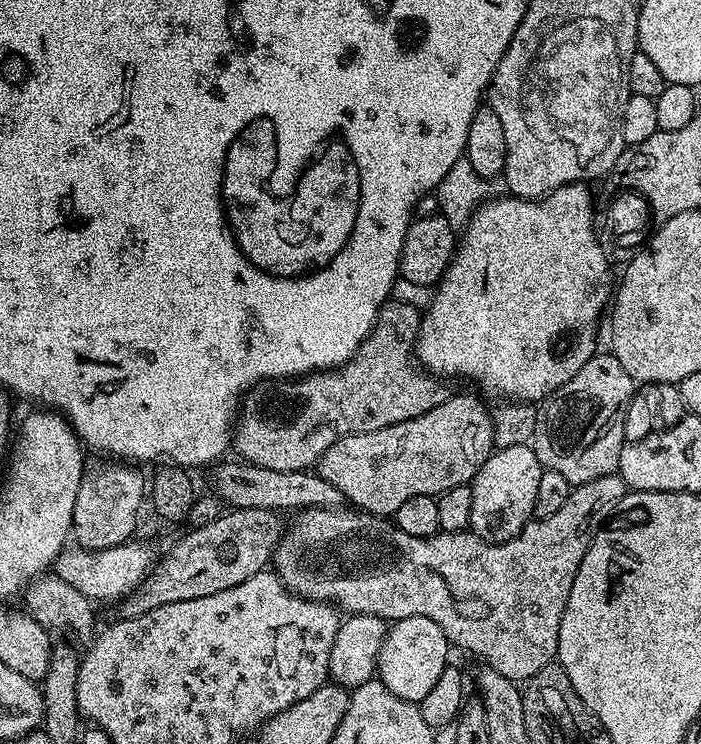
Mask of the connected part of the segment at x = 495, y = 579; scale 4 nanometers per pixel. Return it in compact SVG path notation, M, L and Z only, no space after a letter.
M613 474L594 478L594 482L575 485L566 498L566 503L561 506L551 518L531 519L520 533L514 538L510 538L501 544L494 544L483 540L475 532L442 532L435 536L426 538L414 538L414 534L406 534L406 530L397 528L391 519L382 516L372 516L368 512L359 511L351 506L341 506L339 508L305 508L299 513L300 516L292 525L283 529L281 538L276 544L276 551L272 553L270 561L281 582L297 596L304 597L305 600L322 600L325 604L335 605L337 609L345 613L357 616L358 614L370 614L382 618L386 622L395 622L402 618L430 618L430 622L438 622L446 634L449 645L465 648L468 652L473 652L476 656L484 659L483 663L489 668L498 670L502 678L510 678L517 682L527 682L531 676L538 674L548 664L557 659L558 650L558 630L562 626L562 614L568 609L568 599L570 598L570 586L574 586L574 574L578 574L578 566L582 566L582 558L586 558L586 550L590 542L596 537L596 533L609 523L612 511L620 508L620 503L624 495L629 492L628 483L619 476Z

